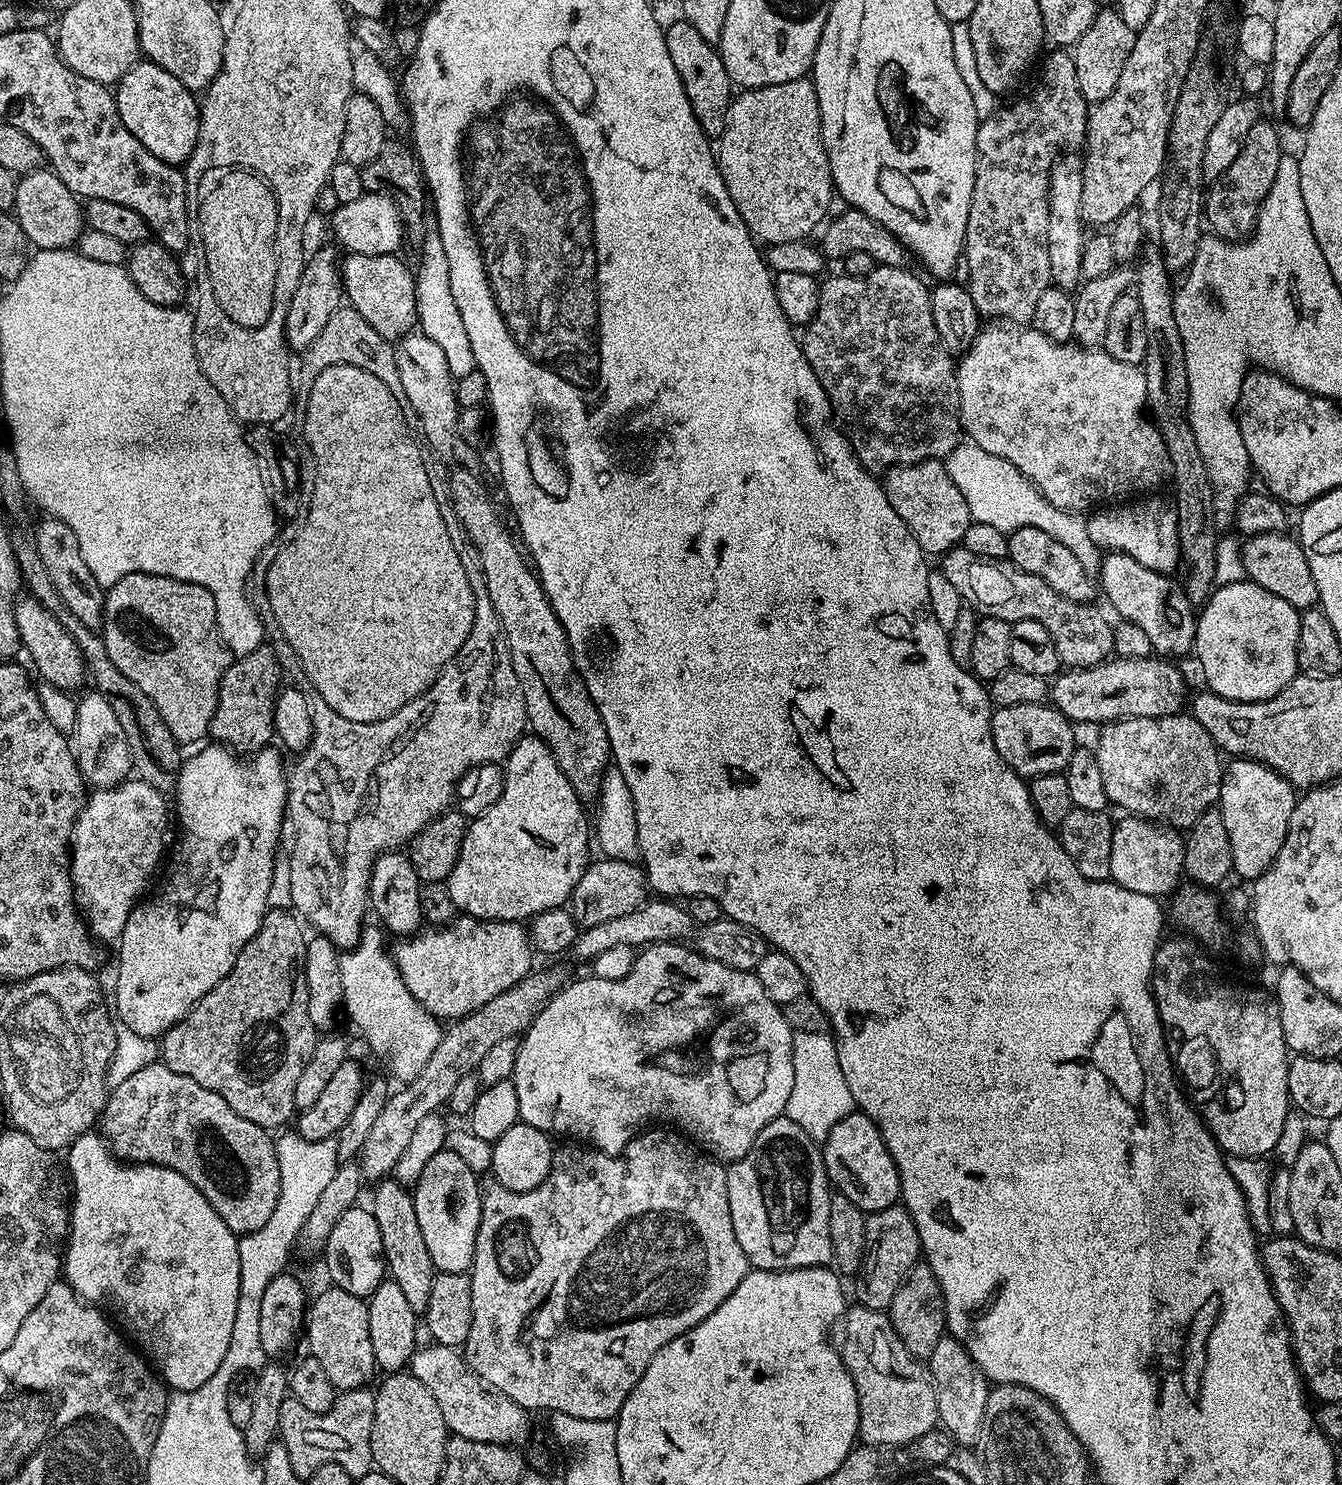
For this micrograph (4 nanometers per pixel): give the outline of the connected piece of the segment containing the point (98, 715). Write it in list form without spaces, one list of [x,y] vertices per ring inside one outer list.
[[[88,691],[76,700],[76,725],[70,733],[72,753],[76,756],[80,773],[93,789],[114,788],[129,779],[131,772],[128,771],[134,768],[132,751],[126,742],[126,730],[122,730],[110,702],[106,702],[100,692]]]

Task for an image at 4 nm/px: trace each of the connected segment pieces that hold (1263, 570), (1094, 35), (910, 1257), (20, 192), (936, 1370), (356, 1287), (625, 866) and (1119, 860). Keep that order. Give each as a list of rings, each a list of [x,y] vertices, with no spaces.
[[[1283,532],[1247,537],[1243,541],[1241,554],[1245,577],[1262,586],[1262,590],[1270,590],[1270,594],[1286,598],[1286,602],[1298,610],[1317,607],[1320,595],[1314,574],[1310,574],[1310,562],[1306,562],[1306,554],[1299,539],[1292,537],[1291,540],[1290,537]]]
[[[1100,8],[1094,22],[1090,22],[1090,30],[1086,30],[1086,34],[1076,41],[1072,61],[1078,76],[1078,90],[1082,90],[1082,98],[1089,105],[1101,104],[1118,86],[1122,66],[1126,66],[1126,58],[1130,58],[1130,50],[1134,50],[1136,34],[1137,29],[1126,26],[1122,14],[1112,8]]]
[[[903,1206],[870,1212],[867,1218],[864,1267],[858,1273],[860,1289],[856,1296],[863,1307],[882,1312],[888,1309],[894,1294],[898,1294],[906,1274],[921,1259],[920,1239],[914,1218]]]
[[[48,168],[36,169],[17,179],[12,212],[29,245],[38,250],[73,247],[84,229],[79,197]]]
[[[947,1334],[934,1346],[934,1354],[926,1361],[928,1373],[932,1376],[936,1391],[936,1415],[944,1431],[950,1433],[960,1446],[972,1446],[980,1439],[982,1422],[986,1414],[986,1398],[990,1381],[982,1374],[978,1362],[970,1358],[966,1346]]]
[[[355,1206],[342,1214],[342,1218],[335,1223],[334,1230],[330,1230],[330,1238],[322,1249],[323,1256],[328,1276],[332,1279],[329,1281],[355,1296],[371,1296],[386,1278],[382,1234],[378,1234],[378,1222],[374,1222],[374,1214],[367,1207]]]
[[[593,859],[584,869],[578,886],[570,897],[570,911],[575,921],[584,928],[598,926],[598,922],[610,922],[610,918],[622,918],[622,914],[635,912],[649,899],[648,877],[643,867],[630,860]]]
[[[1124,816],[1113,825],[1109,879],[1123,889],[1164,898],[1171,895],[1184,876],[1185,846],[1183,835],[1171,825],[1156,824],[1145,817]]]

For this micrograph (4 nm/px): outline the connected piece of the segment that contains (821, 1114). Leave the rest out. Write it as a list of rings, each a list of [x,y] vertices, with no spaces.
[[[797,1032],[793,1038],[794,1086],[786,1102],[783,1115],[790,1118],[808,1137],[823,1142],[830,1130],[842,1118],[849,1116],[856,1108],[854,1098],[850,1094],[850,1086],[846,1086],[846,1077],[842,1074],[842,1066],[838,1062],[838,1050],[835,1039],[828,1032],[822,1034],[806,1034]]]

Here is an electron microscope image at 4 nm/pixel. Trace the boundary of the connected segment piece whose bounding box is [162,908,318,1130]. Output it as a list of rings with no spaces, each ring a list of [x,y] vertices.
[[[269,910],[262,918],[262,926],[258,926],[258,934],[242,946],[230,974],[226,974],[214,990],[207,992],[162,1037],[162,1062],[166,1067],[178,1074],[186,1074],[186,1078],[194,1078],[194,1082],[206,1086],[206,1090],[214,1090],[214,1094],[226,1098],[226,1106],[230,1106],[234,1114],[269,1130],[283,1129],[287,1125],[284,1123],[293,1119],[297,1111],[294,1090],[302,1070],[306,1070],[306,1062],[310,1062],[310,1054],[314,1054],[318,1039],[314,1022],[310,1022],[306,990],[308,940],[303,927],[305,925],[291,911]]]

